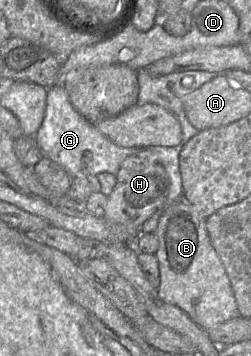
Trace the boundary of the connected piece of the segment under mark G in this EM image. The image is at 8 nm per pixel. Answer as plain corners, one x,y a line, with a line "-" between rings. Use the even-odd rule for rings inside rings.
62,85
48,89
44,118
34,137
43,156
57,163
72,178
84,174
97,176
103,172
116,176
121,163
141,149
121,147
108,139
76,111

